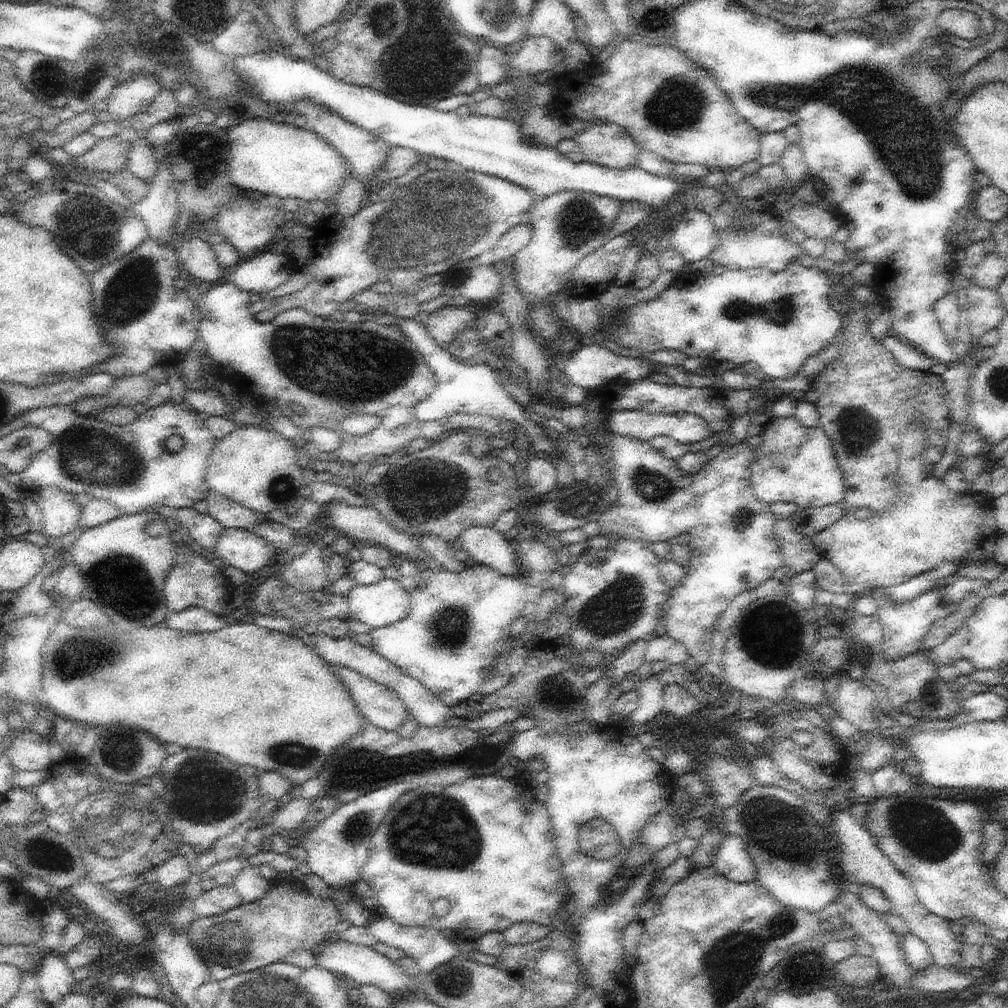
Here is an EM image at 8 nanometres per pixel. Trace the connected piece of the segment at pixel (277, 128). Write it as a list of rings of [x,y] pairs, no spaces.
[[[250,118],[228,128],[228,175],[238,189],[260,192],[266,197],[294,198],[310,204],[316,200],[334,202],[346,176],[346,160],[312,130],[294,124],[274,124],[264,118]]]

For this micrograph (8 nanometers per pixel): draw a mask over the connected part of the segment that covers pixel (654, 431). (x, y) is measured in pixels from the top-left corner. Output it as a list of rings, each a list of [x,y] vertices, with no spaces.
[[[620,410],[606,422],[615,434],[642,441],[664,435],[683,445],[694,444],[708,438],[711,433],[708,424],[702,418],[688,412],[664,415]]]

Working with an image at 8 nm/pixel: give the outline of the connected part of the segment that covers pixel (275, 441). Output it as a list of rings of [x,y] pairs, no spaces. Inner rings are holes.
[[[238,425],[228,436],[216,442],[206,466],[206,482],[209,490],[216,490],[237,504],[266,515],[277,509],[291,511],[303,505],[308,499],[305,496],[307,489],[303,480],[303,470],[298,466],[292,442],[274,430],[264,430],[255,426]]]

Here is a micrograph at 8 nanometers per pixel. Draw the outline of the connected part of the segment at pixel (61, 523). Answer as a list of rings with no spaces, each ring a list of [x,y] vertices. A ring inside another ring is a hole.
[[[48,485],[40,494],[38,504],[43,513],[44,528],[39,534],[33,531],[35,539],[42,541],[48,537],[62,538],[69,532],[82,528],[83,507],[76,502],[73,492]]]

